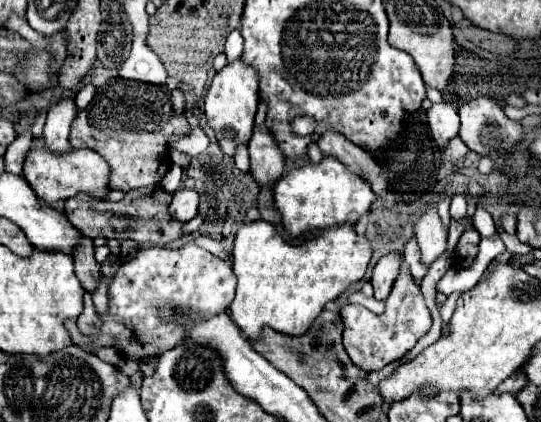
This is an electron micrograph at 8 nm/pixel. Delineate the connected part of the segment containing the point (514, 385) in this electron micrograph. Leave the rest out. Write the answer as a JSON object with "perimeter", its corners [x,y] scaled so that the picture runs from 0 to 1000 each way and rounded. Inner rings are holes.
{"perimeter":[[[952,882],[948,891],[941,891],[930,910],[922,910],[919,915],[919,934],[933,934],[933,929],[941,929],[941,934],[956,934],[963,919],[970,919],[970,891],[967,886],[959,886],[959,882]]]}

